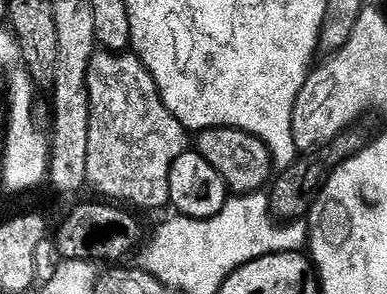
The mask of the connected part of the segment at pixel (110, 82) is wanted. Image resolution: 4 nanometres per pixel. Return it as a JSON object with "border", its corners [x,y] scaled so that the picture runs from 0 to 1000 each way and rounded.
{"border":[[[253,163],[235,190],[235,218],[225,218],[225,313],[230,316],[227,629],[243,633],[261,656],[253,663],[313,694],[331,694],[336,704],[367,701],[375,714],[406,714],[413,701],[434,704],[442,571],[452,544],[463,544],[463,531],[481,520],[483,446],[473,418],[452,408],[452,395],[442,395],[442,381],[421,354],[416,316],[390,245],[380,245],[375,221],[341,177],[295,177]]]}

